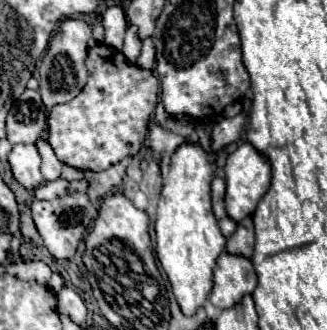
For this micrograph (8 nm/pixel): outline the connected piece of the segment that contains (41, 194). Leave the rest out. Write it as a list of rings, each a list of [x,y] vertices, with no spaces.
[[[55,180],[55,182],[43,182],[41,186],[35,188],[35,198],[37,200],[51,200],[57,196],[63,196],[67,192],[67,184],[65,180]]]

